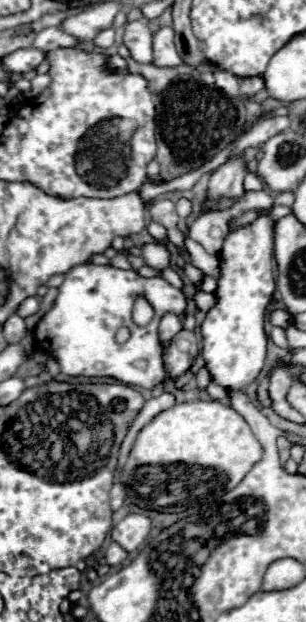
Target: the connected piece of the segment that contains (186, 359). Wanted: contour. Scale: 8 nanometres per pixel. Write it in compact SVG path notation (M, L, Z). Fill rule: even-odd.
M182 329L180 333L174 335L174 339L170 339L170 343L162 345L162 363L166 377L170 381L176 381L180 375L184 375L192 367L196 357L198 357L198 341L194 331Z

